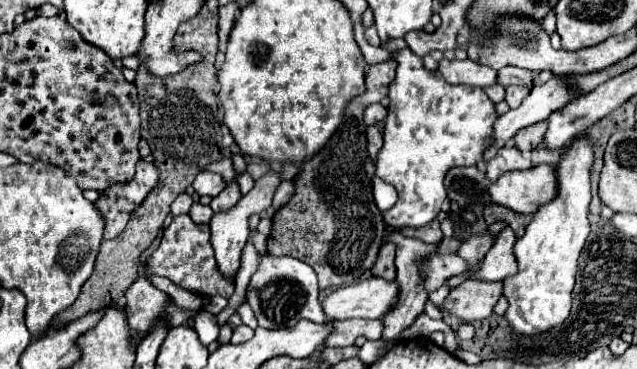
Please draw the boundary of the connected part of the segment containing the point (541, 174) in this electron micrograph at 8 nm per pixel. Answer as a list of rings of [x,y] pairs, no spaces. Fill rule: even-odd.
[[[538,165],[526,171],[510,171],[500,175],[498,181],[488,185],[488,193],[494,203],[522,215],[532,215],[540,205],[554,199],[554,165]]]

